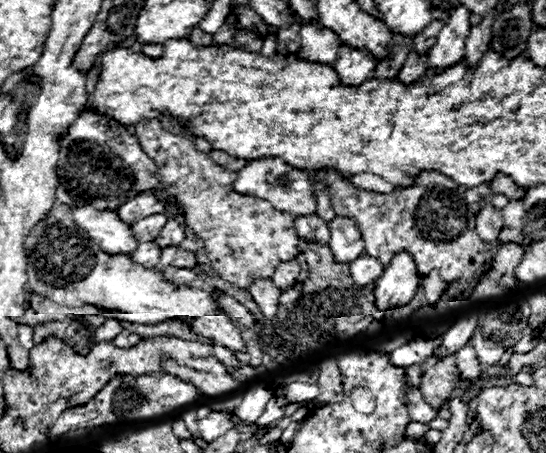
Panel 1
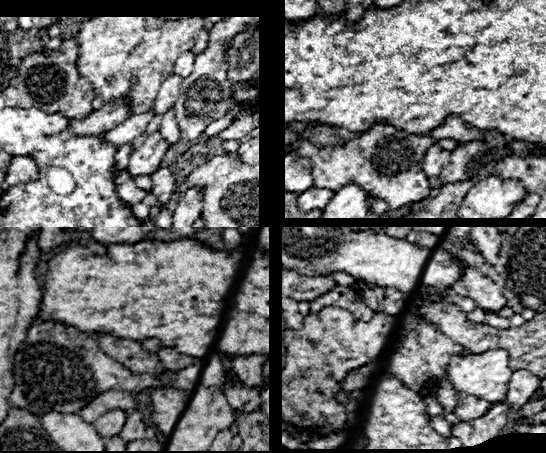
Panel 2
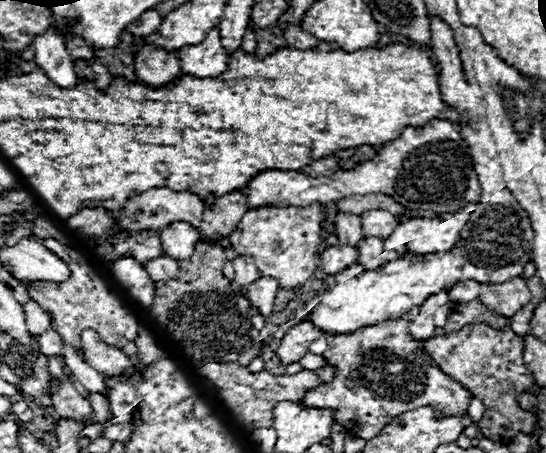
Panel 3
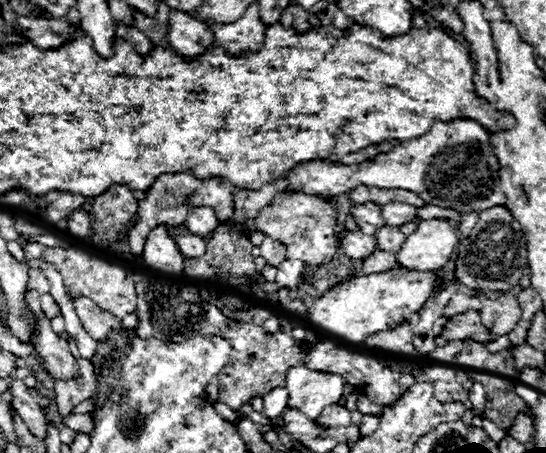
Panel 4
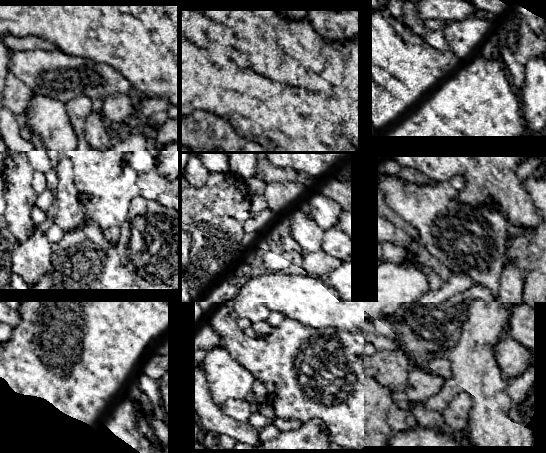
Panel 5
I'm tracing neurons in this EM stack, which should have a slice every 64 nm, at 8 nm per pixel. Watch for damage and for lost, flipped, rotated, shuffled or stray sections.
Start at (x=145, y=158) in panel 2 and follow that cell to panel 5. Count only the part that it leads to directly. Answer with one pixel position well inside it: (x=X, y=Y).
(x=19, y=194)

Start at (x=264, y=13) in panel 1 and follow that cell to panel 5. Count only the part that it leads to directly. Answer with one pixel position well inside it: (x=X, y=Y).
(x=445, y=8)

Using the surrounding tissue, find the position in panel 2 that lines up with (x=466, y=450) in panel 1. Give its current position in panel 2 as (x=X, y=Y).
(x=170, y=225)

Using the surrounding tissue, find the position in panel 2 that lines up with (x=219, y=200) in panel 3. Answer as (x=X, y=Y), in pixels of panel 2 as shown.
(x=239, y=366)

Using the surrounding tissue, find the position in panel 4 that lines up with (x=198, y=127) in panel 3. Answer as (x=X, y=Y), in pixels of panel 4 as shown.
(x=231, y=112)

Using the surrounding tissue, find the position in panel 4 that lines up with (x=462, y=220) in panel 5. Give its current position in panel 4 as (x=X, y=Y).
(x=450, y=160)

